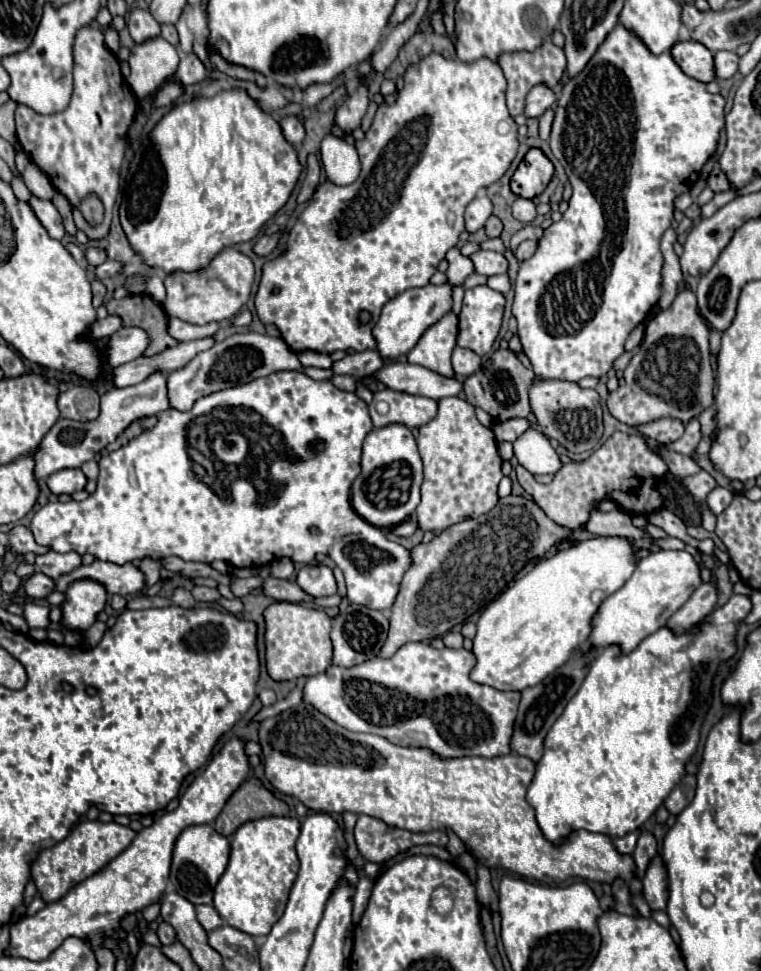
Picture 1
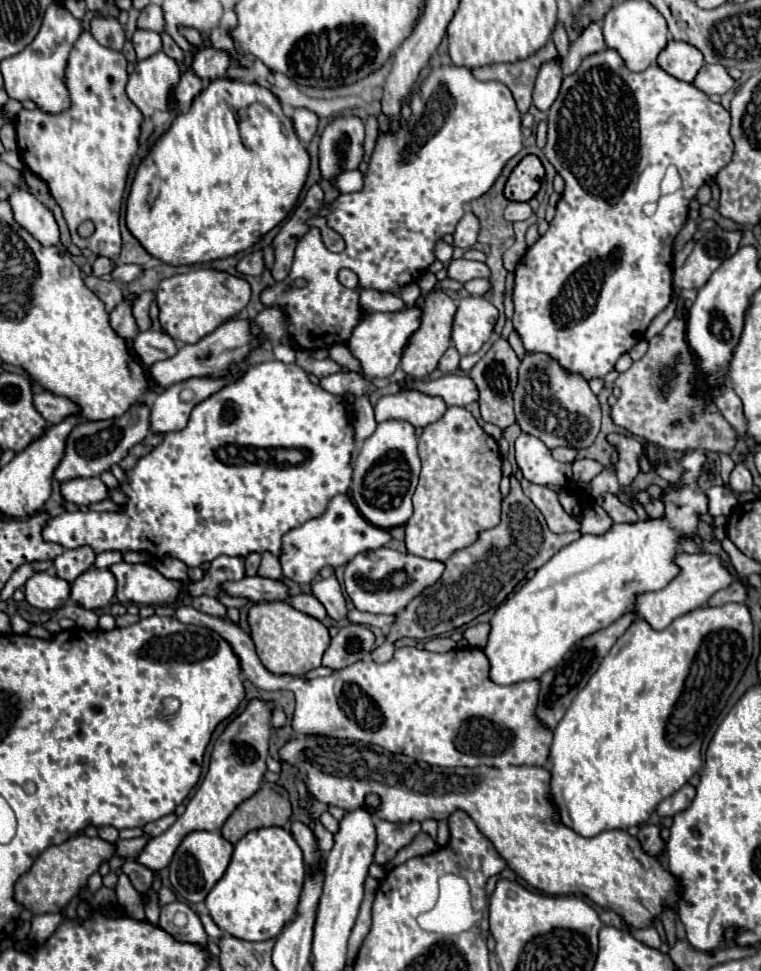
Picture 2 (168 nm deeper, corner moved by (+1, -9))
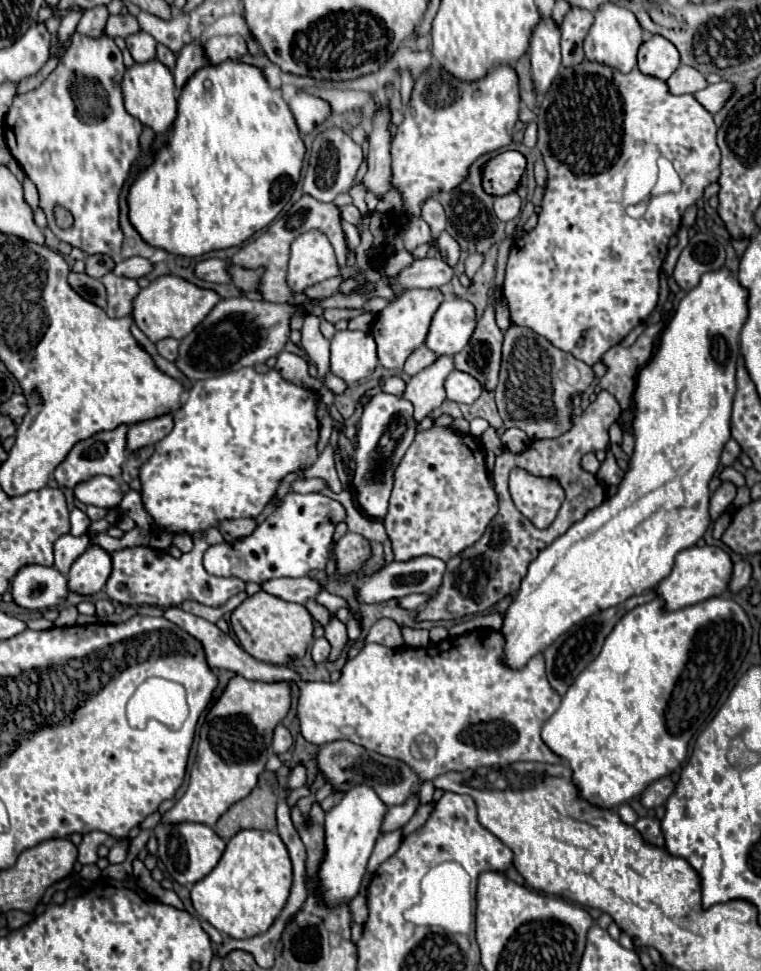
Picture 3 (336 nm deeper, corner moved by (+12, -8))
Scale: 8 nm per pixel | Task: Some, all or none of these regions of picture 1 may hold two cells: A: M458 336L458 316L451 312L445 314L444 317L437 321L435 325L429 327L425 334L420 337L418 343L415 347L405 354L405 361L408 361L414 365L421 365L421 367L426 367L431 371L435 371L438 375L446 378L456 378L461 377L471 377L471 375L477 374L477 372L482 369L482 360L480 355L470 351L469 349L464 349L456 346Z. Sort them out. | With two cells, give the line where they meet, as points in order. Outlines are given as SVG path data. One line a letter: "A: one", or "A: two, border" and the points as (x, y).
A: two, border (456, 346), (452, 350), (451, 356), (452, 371), (456, 376)

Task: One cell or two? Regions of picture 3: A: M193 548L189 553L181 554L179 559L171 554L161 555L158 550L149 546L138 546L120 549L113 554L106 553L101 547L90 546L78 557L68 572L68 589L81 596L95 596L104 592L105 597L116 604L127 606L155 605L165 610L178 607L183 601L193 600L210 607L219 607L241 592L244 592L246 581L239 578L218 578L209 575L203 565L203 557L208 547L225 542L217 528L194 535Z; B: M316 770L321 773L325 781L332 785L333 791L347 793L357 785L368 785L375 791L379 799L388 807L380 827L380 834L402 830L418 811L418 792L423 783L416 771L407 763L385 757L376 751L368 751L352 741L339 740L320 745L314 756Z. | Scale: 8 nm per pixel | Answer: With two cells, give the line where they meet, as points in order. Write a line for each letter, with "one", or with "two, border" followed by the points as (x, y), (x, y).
A: two, border (111, 554), (111, 568), (103, 590)
B: two, border (417, 796), (411, 795), (403, 803), (388, 807)

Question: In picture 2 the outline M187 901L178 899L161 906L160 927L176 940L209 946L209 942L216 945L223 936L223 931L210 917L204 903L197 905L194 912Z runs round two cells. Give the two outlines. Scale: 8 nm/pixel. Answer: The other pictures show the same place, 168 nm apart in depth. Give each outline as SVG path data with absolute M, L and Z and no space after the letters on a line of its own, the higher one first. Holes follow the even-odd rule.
M180 899L161 906L159 925L176 940L208 947L210 939L204 931L199 913L190 907L187 901Z
M204 903L197 905L197 910L199 913L199 918L204 927L204 931L208 935L210 942L216 945L216 943L219 942L220 938L222 938L223 931L220 927L217 926L214 920L212 920L212 917L210 917L210 913L208 913L208 909L206 909Z

